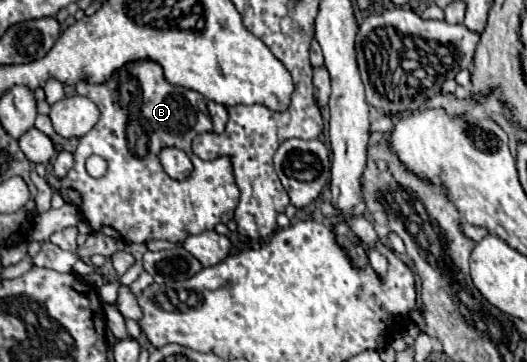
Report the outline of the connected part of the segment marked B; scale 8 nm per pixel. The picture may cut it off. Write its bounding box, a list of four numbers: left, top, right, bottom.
[46,61,240,243]

